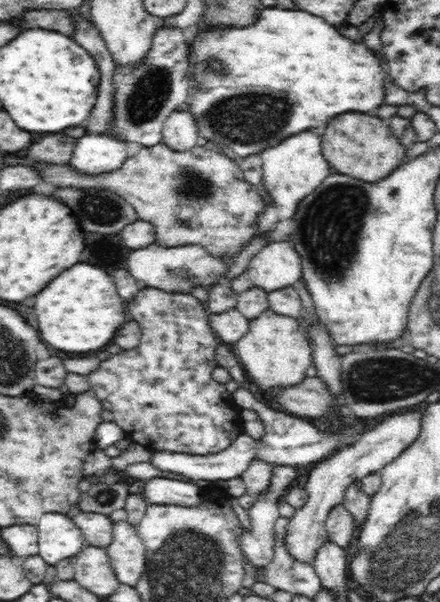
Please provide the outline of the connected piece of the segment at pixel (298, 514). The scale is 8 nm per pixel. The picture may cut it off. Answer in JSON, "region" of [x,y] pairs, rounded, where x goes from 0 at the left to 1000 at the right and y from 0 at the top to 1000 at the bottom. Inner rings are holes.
{"region":[[[932,681],[884,689],[852,713],[827,716],[802,741],[775,744],[743,762],[716,769],[691,809],[700,821],[698,832],[666,850],[645,889],[652,917],[666,930],[714,937],[723,914],[741,902],[739,899],[745,899],[745,885],[736,875],[748,849],[761,839],[777,836],[789,812],[802,802],[834,792],[834,789],[864,786],[882,769],[898,766],[927,741],[934,741],[952,728],[955,699],[961,688],[964,681]]]}

